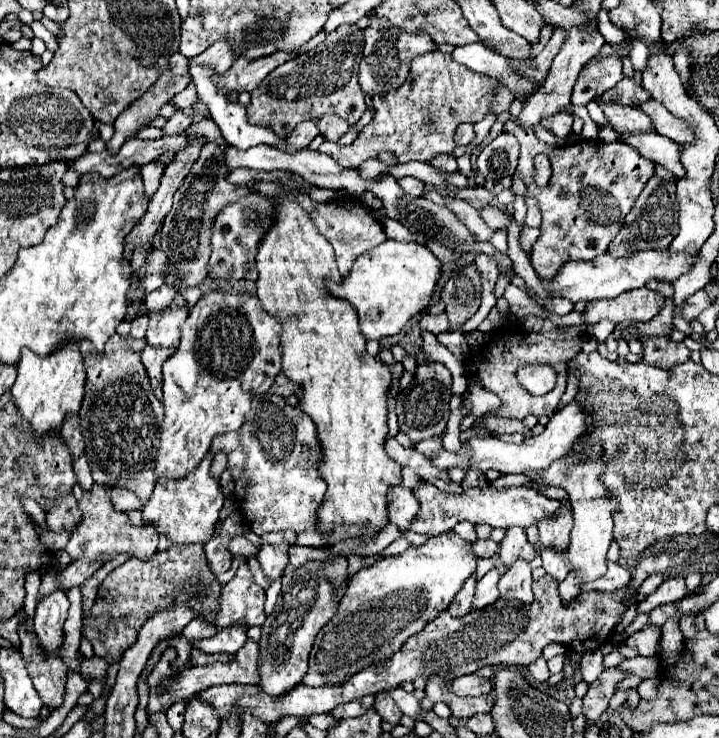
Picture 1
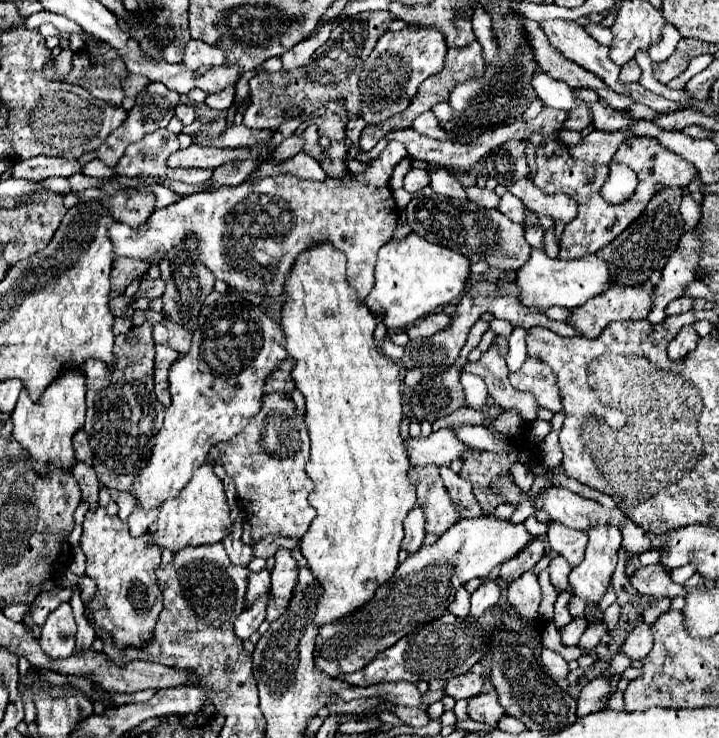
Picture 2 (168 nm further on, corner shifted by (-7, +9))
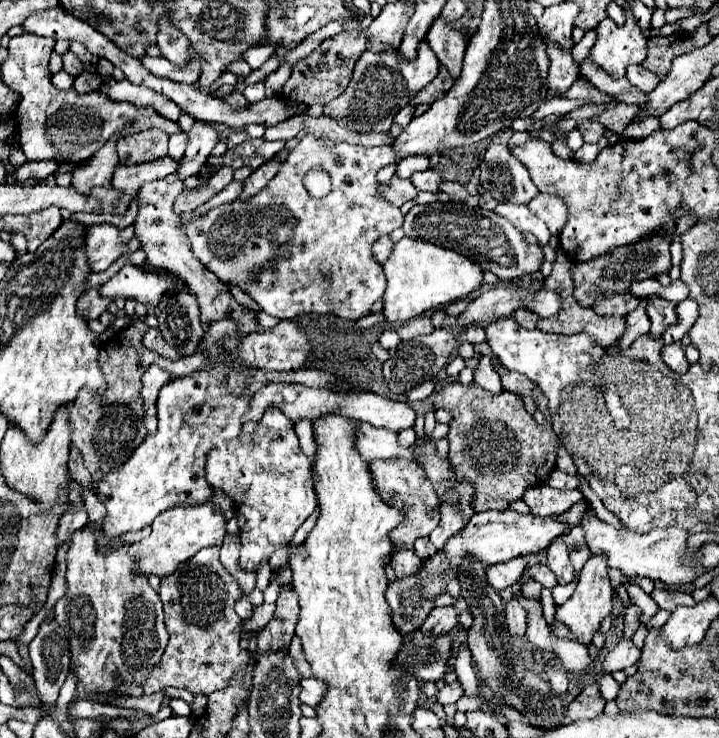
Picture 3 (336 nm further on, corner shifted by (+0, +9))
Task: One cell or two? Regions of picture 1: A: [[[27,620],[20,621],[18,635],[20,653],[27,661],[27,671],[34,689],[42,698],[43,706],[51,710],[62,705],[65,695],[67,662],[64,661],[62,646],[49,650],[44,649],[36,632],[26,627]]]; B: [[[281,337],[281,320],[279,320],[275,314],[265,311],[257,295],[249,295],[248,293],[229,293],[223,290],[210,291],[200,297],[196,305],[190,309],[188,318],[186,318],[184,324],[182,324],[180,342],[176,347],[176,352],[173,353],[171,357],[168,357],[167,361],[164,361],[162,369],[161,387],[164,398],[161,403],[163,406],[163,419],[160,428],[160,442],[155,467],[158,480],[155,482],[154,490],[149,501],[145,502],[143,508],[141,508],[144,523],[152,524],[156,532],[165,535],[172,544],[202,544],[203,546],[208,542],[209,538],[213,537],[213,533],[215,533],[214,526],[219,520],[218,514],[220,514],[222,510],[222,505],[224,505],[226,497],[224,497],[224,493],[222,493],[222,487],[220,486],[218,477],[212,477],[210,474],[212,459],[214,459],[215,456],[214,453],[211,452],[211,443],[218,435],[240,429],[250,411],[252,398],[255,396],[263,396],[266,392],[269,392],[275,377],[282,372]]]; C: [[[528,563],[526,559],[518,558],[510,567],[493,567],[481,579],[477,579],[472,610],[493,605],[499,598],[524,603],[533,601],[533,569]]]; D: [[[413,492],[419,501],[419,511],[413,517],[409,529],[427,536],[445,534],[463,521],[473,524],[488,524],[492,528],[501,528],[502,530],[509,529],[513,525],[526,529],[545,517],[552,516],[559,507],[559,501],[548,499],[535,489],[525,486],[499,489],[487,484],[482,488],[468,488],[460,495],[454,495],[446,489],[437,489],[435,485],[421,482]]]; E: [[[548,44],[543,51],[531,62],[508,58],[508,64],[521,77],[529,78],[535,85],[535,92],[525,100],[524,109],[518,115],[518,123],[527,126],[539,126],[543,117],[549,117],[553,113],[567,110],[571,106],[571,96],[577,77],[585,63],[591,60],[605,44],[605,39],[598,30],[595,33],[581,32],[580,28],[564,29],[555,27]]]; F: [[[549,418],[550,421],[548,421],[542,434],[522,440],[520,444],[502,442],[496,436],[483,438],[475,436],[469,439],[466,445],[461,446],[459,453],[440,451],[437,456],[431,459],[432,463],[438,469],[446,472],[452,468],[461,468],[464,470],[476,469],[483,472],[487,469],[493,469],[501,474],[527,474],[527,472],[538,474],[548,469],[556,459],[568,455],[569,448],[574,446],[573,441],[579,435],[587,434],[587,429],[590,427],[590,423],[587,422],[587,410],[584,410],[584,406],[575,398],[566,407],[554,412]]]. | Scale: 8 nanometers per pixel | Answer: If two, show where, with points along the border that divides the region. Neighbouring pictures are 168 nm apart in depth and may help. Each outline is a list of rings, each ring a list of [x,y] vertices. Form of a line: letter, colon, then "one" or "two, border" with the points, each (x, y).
A: one
B: two, border (210, 452), (186, 476), (175, 479), (158, 478)
C: two, border (504, 569), (497, 583), (500, 597)
D: one
E: two, border (568, 30), (567, 39), (554, 55), (544, 80), (536, 89)
F: one

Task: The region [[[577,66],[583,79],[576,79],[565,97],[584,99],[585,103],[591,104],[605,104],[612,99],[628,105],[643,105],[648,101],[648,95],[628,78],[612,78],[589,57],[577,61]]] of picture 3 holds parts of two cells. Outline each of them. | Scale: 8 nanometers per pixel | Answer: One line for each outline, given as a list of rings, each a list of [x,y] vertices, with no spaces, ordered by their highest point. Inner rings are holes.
[[[589,57],[577,61],[577,66],[583,78],[590,81],[597,89],[600,89],[600,92],[617,100],[618,103],[643,105],[648,101],[648,95],[631,84],[628,78],[612,78],[608,72],[597,67],[597,64],[593,63],[593,60]]]
[[[585,78],[576,79],[567,90],[565,97],[584,99],[585,103],[591,104],[605,104],[613,99],[600,92],[600,89],[597,89]]]

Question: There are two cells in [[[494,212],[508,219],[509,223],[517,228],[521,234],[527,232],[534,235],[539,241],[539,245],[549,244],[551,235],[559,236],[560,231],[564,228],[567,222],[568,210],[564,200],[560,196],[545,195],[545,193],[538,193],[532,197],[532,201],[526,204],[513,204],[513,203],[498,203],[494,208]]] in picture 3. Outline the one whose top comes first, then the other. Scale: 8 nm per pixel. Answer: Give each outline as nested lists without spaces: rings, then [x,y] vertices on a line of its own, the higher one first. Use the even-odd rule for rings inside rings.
[[[538,193],[528,203],[532,214],[541,218],[548,226],[550,235],[559,236],[567,222],[568,210],[560,196]]]
[[[498,203],[494,212],[508,219],[509,223],[517,228],[521,234],[527,232],[534,235],[539,241],[539,245],[549,244],[551,238],[548,226],[541,218],[530,212],[526,204]]]

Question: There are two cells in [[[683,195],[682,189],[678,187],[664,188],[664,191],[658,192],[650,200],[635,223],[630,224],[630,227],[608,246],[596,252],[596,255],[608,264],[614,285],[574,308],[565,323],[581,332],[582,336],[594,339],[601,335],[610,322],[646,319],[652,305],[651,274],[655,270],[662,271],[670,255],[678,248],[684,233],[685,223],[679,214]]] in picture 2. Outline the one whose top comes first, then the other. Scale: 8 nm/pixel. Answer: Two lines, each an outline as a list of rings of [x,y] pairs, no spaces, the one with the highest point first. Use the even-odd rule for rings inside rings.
[[[678,187],[664,188],[664,191],[658,192],[650,200],[635,223],[630,224],[630,227],[619,234],[608,246],[596,252],[596,255],[608,264],[614,285],[642,286],[650,283],[651,274],[655,270],[662,271],[670,255],[678,248],[681,235],[684,233],[685,223],[679,214],[683,195],[682,189]]]
[[[651,283],[642,286],[624,287],[623,285],[612,285],[607,291],[591,297],[590,300],[574,308],[565,323],[581,332],[582,336],[589,339],[597,338],[605,330],[607,325],[613,321],[638,321],[646,319],[652,305]]]

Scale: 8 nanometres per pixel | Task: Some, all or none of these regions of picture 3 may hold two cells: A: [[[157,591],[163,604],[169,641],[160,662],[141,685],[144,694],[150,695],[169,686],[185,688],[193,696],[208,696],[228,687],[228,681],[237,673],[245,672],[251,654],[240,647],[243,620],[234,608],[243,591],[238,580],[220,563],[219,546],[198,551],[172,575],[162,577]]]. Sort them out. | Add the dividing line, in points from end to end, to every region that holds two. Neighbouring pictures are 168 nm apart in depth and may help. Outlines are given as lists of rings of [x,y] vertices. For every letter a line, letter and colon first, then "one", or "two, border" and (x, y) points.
A: one

